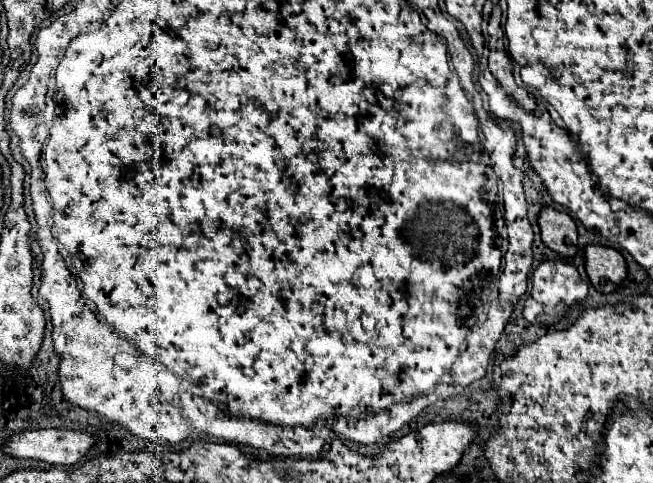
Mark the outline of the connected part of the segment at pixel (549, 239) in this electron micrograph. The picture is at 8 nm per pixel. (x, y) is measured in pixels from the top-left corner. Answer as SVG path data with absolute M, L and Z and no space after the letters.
M542 209L540 217L540 231L542 241L546 247L556 251L560 257L574 257L578 247L574 241L578 241L576 223L568 213L558 213L554 209Z

